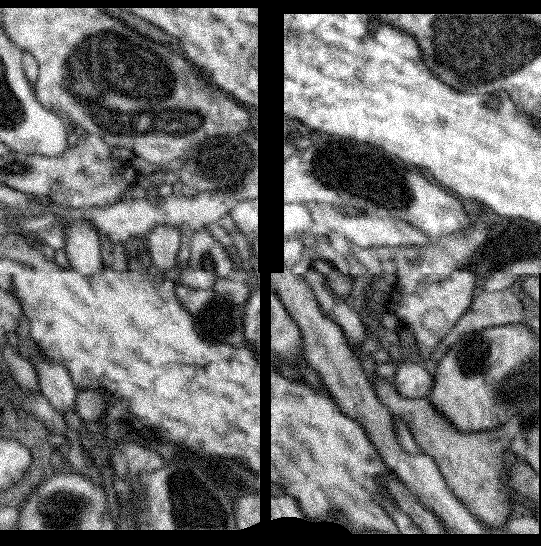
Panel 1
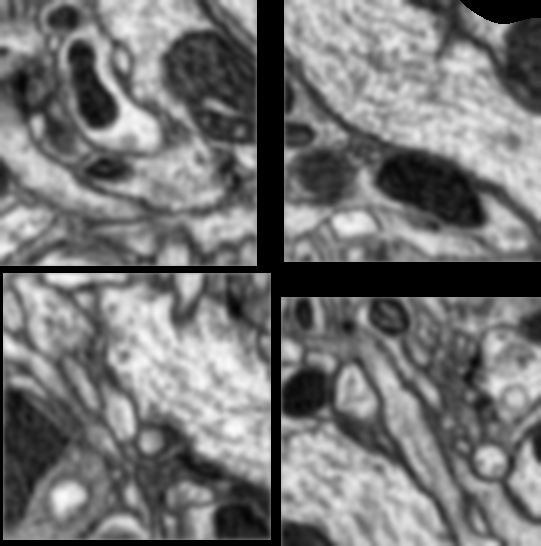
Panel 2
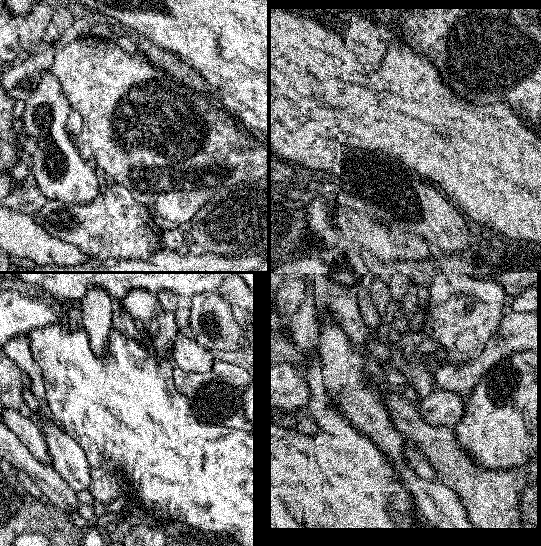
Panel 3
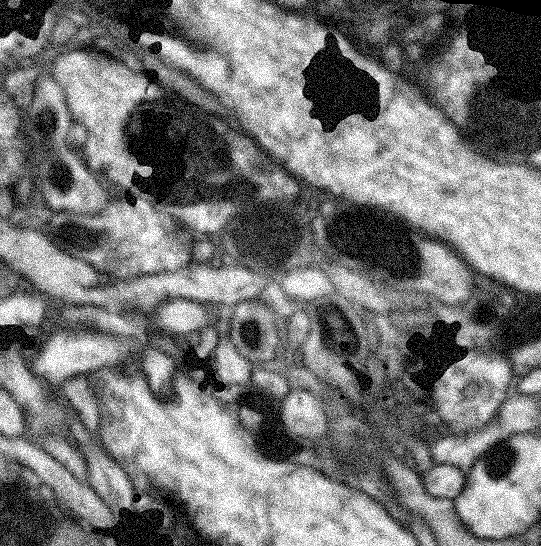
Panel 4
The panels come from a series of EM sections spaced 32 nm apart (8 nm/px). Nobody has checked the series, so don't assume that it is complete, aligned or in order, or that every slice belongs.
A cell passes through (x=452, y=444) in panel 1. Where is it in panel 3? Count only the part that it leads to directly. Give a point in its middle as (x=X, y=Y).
(x=492, y=498)

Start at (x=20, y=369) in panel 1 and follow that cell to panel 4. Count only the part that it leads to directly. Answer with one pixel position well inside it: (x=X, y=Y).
(x=53, y=446)

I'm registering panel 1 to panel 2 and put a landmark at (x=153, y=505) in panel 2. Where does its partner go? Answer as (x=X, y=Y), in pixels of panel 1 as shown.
(x=102, y=469)

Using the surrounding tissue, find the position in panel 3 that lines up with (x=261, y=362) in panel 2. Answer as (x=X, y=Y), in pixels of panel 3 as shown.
(x=181, y=396)

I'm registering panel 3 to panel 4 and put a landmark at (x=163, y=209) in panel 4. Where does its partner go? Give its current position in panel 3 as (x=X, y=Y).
(x=140, y=197)

